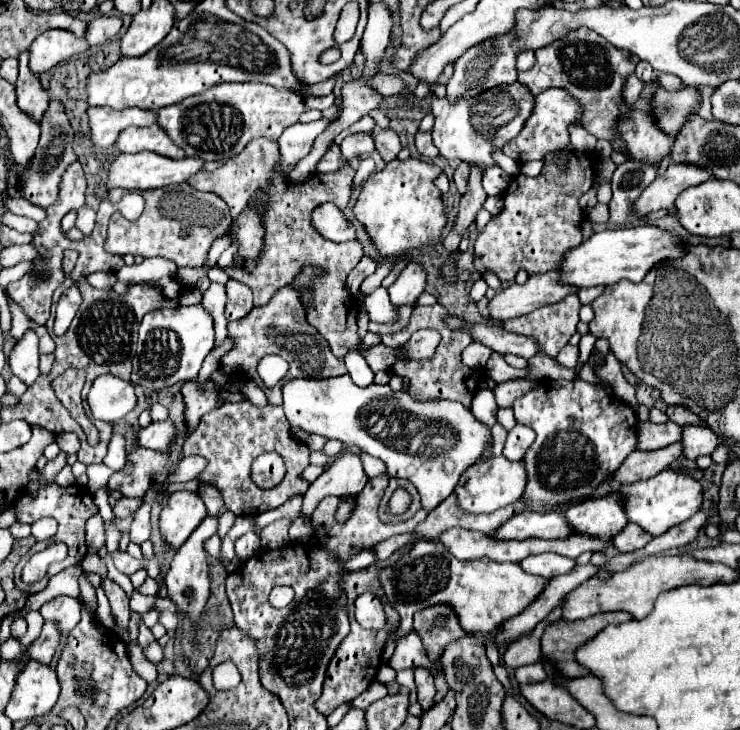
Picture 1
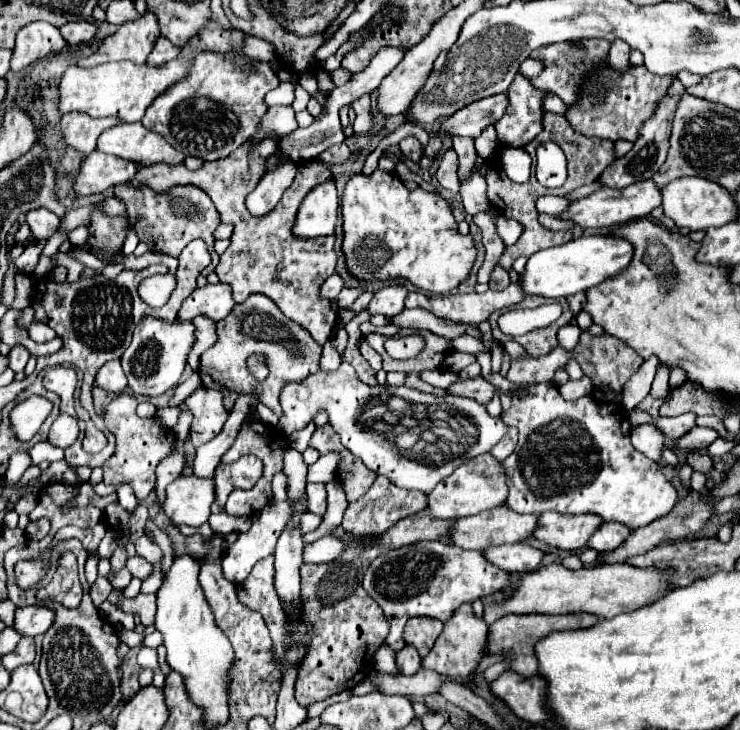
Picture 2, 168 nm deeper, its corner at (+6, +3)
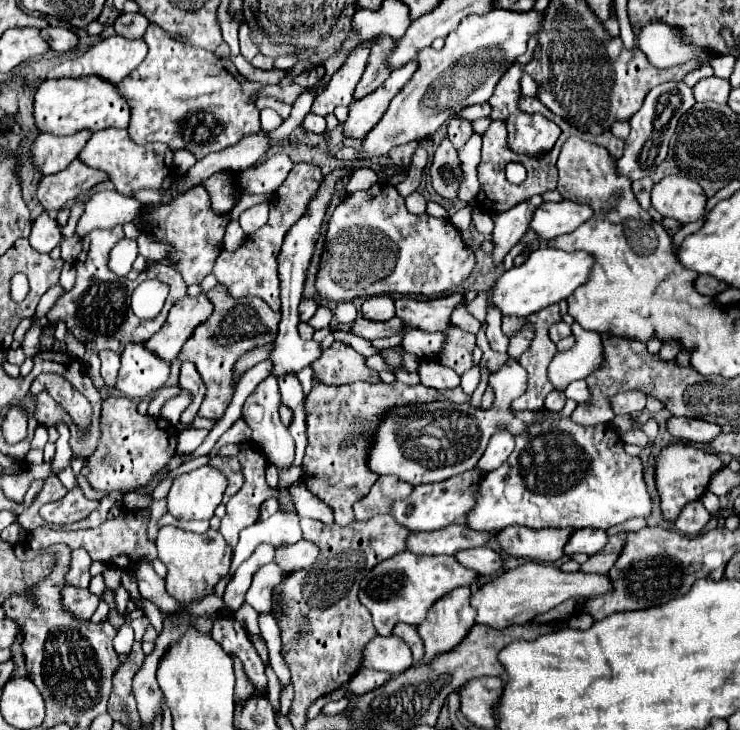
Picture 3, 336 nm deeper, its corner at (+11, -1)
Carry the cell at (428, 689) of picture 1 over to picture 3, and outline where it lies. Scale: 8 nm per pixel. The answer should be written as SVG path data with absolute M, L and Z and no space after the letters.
M375 636L363 650L361 666L383 670L391 674L401 674L413 666L413 656L409 646L397 636Z

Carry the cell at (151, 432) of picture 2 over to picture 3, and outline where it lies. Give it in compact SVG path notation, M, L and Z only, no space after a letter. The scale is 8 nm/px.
M107 396L101 410L101 440L97 452L89 458L87 466L91 474L87 476L93 490L133 490L139 484L149 482L149 478L161 470L175 456L177 428L153 416L141 416L137 412L137 402L125 396Z

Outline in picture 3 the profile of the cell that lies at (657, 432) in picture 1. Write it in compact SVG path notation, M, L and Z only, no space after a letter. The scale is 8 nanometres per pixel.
M671 418L667 422L667 432L681 442L707 444L721 432L721 428L717 424L697 420L697 418Z

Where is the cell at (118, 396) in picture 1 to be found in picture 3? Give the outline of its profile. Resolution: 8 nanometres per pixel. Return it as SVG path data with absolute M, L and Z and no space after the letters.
M101 350L101 376L107 384L107 388L115 388L117 382L117 370L119 370L119 354L111 350Z

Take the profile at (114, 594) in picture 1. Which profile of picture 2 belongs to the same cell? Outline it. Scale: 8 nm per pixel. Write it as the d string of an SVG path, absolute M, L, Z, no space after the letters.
M98 578L98 580L90 586L90 598L92 598L94 606L98 608L98 606L108 598L110 592L112 592L112 584L108 582L108 578Z

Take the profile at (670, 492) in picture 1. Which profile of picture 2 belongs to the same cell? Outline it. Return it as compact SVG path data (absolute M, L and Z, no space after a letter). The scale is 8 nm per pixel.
M480 352L476 356L482 366L482 378L490 384L502 388L502 392L514 392L514 402L508 412L502 414L508 426L516 426L520 440L514 452L502 462L506 472L508 496L506 506L518 514L542 514L542 512L560 512L560 514L596 514L602 520L614 520L628 528L640 528L648 522L666 516L676 504L676 490L664 478L658 464L630 444L630 420L624 406L616 402L596 402L590 396L582 396L574 402L566 402L558 388L550 382L532 384L532 386L514 386L508 378L490 372L490 352Z

